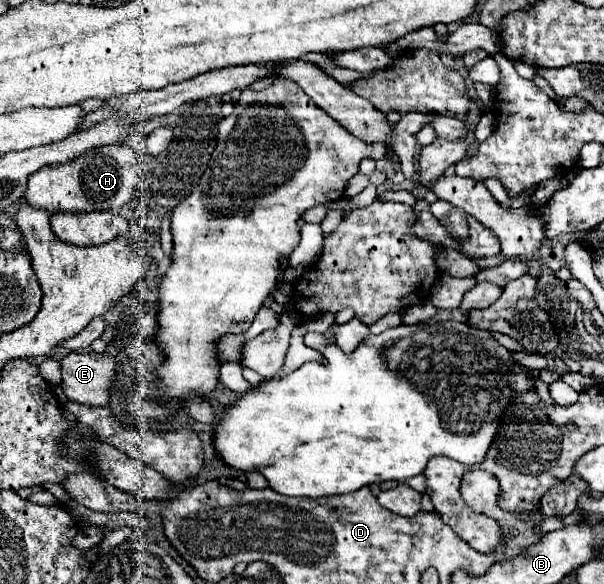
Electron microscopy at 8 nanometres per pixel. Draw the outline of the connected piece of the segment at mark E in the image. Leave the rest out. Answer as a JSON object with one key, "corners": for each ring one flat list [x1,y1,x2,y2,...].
{"corners":[[70,352,60,360,62,366,62,388,68,400,86,404,86,406,106,406,108,404,108,390,116,376,116,358,110,354,96,354,96,352]]}

